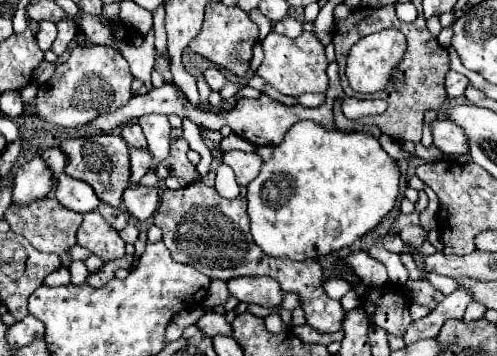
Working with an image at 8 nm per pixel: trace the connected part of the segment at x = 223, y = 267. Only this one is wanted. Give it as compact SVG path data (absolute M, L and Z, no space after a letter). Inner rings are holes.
M193 182L179 190L165 190L161 204L153 214L153 224L163 230L163 242L169 248L175 262L193 264L209 278L231 280L237 276L271 276L281 284L283 292L295 292L301 300L305 320L319 332L343 328L343 308L339 300L333 300L323 290L323 272L315 260L289 260L273 258L261 252L249 232L247 200L227 200L217 194L215 188L203 182Z

